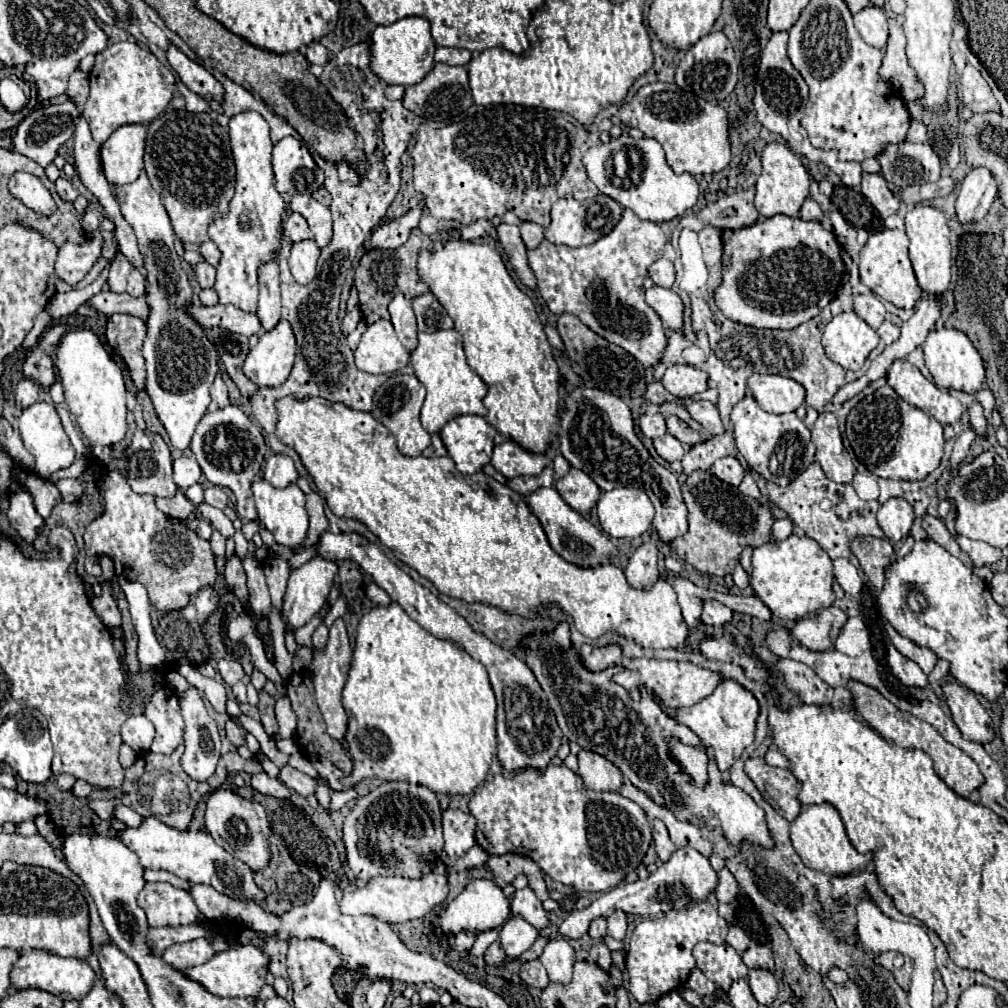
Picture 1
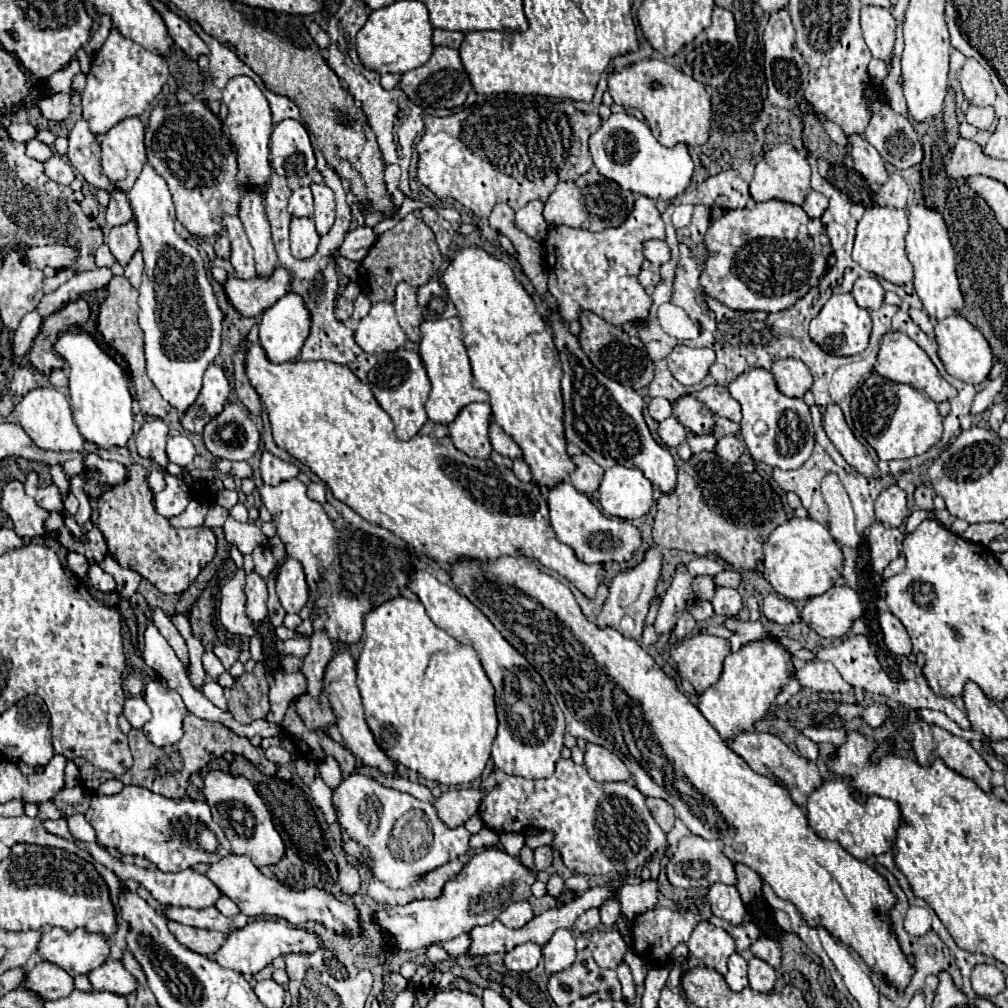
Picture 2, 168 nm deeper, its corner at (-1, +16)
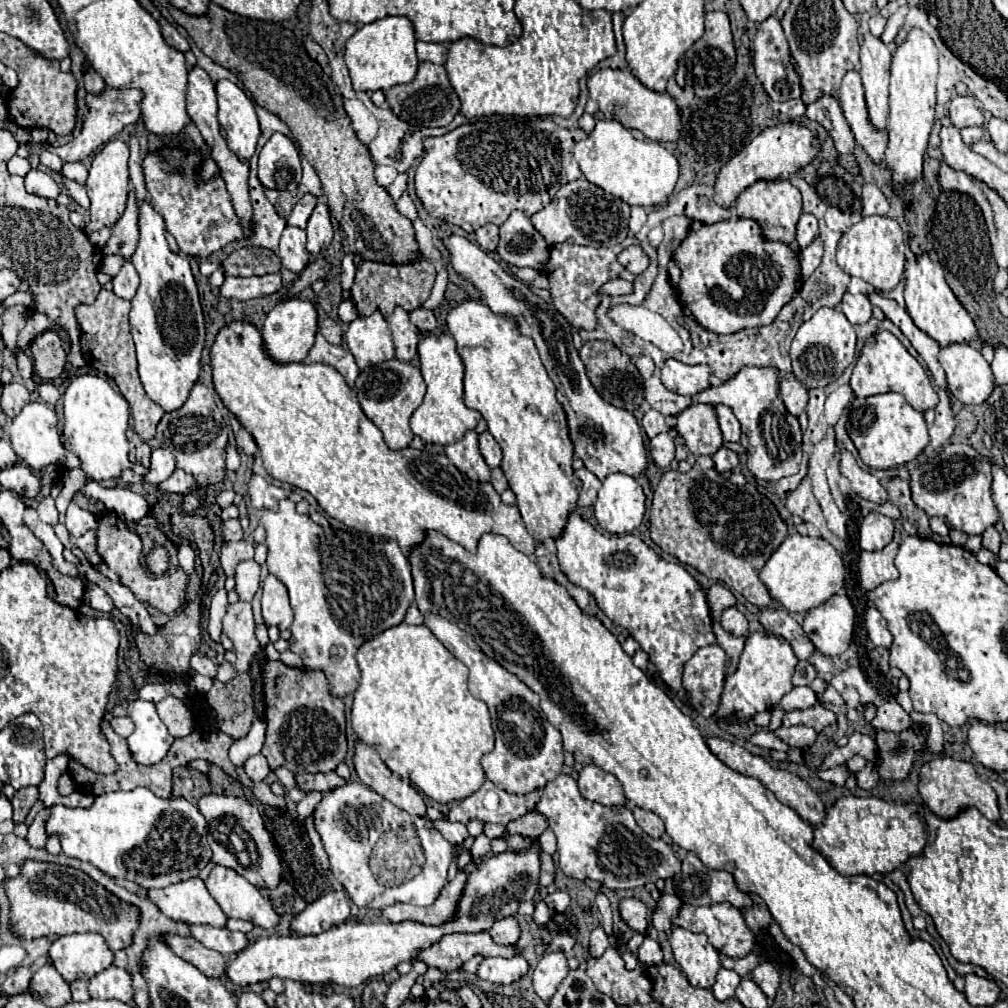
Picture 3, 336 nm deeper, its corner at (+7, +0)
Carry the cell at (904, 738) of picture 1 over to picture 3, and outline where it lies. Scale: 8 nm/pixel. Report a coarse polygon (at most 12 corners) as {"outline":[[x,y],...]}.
{"outline":[[943,756],[919,768],[919,794],[941,818],[975,806],[999,820],[973,764]]}

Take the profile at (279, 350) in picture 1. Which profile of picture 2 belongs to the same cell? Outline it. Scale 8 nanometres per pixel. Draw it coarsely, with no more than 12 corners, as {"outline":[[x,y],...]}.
{"outline":[[287,292],[263,312],[259,338],[275,364],[309,336],[305,302]]}

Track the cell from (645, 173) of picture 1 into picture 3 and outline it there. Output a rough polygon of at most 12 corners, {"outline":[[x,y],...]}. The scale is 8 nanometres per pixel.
{"outline":[[599,120],[575,146],[583,176],[629,206],[667,204],[679,164]]}

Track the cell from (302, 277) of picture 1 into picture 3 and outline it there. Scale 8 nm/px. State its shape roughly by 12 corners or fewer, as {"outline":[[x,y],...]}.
{"outline":[[283,230],[279,244],[281,264],[295,274],[309,264],[305,230]]}

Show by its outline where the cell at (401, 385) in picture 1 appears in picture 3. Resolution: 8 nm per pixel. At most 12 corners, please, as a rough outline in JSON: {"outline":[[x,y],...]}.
{"outline":[[397,358],[361,370],[363,412],[391,450],[413,440],[425,396],[419,368]]}

